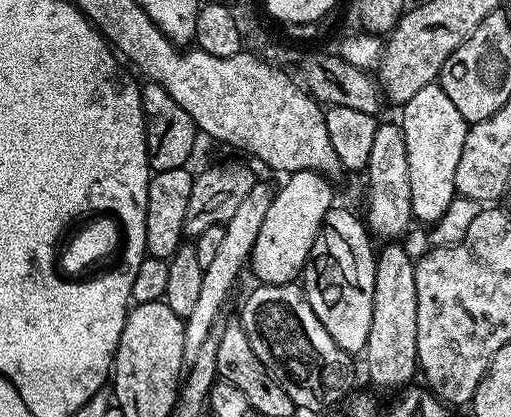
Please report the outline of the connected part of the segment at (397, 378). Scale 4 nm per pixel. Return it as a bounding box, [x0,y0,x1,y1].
[363,243,419,389]

